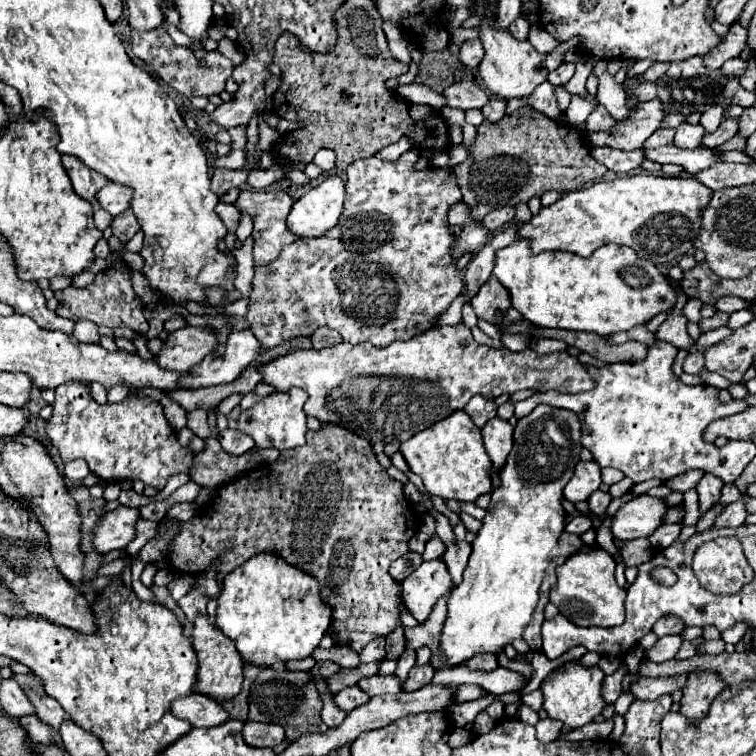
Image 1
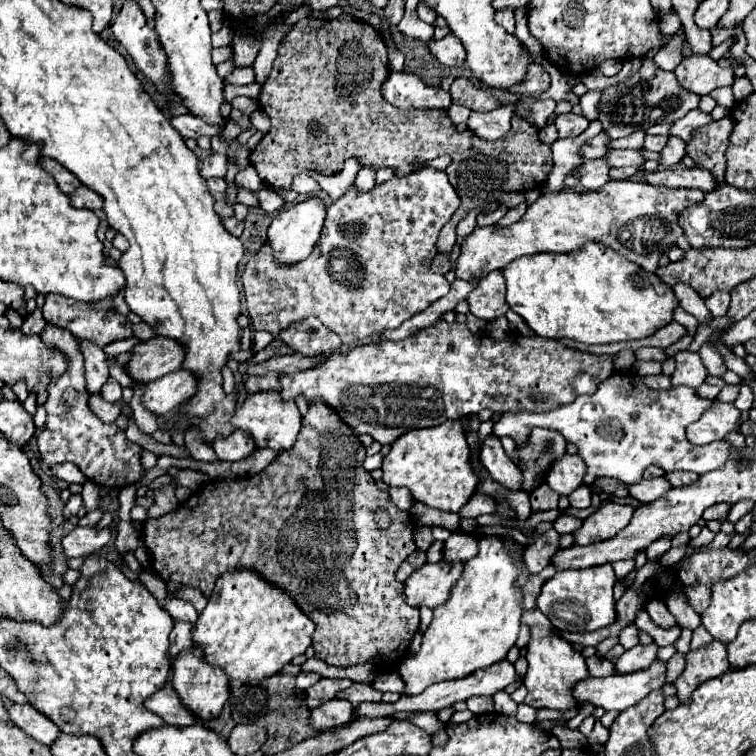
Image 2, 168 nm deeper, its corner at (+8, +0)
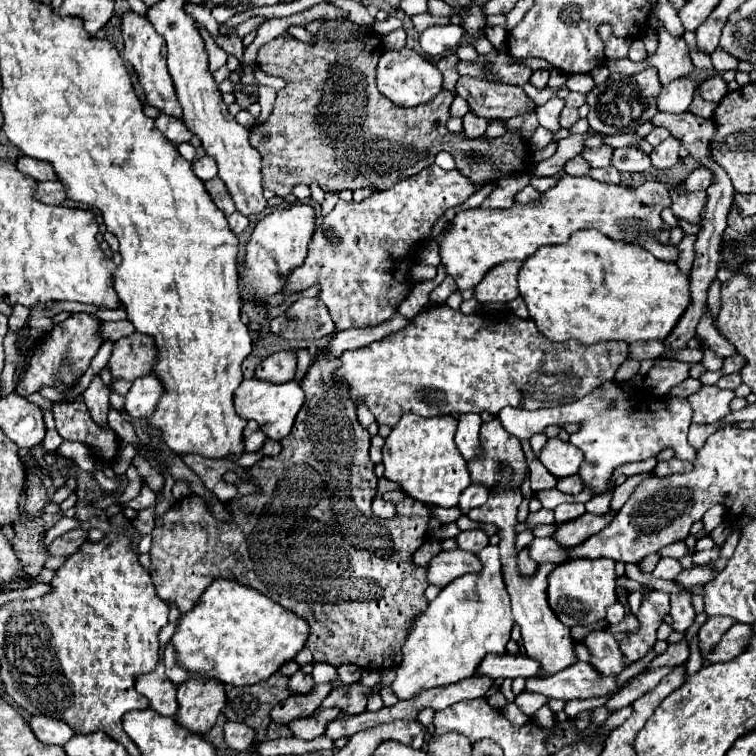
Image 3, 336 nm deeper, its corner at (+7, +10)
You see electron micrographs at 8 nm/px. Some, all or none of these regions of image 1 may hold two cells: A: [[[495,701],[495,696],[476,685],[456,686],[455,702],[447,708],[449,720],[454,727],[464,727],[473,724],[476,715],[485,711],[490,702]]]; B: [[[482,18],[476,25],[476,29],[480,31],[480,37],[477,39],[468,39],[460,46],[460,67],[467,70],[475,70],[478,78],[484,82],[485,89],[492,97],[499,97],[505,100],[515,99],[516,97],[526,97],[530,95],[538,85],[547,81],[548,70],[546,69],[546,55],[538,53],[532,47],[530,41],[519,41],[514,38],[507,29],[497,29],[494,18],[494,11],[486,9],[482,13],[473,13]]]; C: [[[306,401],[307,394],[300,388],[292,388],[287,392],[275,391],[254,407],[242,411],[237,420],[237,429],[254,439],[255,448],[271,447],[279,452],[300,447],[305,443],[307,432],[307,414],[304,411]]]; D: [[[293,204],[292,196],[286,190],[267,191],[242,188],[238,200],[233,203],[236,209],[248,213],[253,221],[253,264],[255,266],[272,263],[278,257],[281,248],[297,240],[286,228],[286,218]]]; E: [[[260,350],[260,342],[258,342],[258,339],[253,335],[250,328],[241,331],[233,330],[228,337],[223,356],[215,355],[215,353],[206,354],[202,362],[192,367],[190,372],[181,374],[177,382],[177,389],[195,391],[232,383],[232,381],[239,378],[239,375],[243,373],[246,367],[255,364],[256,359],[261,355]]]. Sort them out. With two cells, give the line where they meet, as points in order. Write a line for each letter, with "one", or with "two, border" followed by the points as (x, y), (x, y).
A: two, border (488, 693), (486, 696), (473, 700), (454, 702)
B: two, border (477, 38), (483, 50), (483, 55), (477, 64), (476, 70)
C: one
D: one
E: one

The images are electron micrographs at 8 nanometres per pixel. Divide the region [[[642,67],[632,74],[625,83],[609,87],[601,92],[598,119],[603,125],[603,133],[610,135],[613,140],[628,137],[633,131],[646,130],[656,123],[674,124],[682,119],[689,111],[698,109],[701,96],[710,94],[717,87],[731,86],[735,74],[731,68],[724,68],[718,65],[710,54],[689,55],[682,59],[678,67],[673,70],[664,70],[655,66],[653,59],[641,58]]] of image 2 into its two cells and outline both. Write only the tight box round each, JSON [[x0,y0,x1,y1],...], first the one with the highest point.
[[673,54,735,96],[597,56,701,140]]

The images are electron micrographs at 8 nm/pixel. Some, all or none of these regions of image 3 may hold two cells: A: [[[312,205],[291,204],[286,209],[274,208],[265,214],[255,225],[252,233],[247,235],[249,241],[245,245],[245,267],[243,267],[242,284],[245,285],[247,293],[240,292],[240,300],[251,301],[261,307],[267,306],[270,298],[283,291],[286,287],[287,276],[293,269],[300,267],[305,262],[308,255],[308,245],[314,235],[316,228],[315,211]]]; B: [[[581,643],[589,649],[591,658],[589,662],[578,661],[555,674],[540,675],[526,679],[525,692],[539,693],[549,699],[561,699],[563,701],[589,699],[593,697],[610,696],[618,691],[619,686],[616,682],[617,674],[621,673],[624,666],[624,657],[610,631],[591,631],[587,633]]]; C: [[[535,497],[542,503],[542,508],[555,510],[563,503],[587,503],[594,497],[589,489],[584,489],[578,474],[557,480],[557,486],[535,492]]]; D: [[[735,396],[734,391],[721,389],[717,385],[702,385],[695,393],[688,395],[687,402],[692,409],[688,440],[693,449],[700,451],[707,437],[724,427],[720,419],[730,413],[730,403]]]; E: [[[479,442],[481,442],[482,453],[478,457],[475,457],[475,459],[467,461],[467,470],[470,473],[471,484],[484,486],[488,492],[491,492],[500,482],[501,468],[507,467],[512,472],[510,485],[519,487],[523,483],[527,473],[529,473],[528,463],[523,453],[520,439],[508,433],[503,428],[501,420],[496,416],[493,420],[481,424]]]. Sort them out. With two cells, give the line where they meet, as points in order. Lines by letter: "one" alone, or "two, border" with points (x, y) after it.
A: one
B: two, border (588, 663), (603, 674), (615, 676)
C: two, border (555, 487), (565, 493), (575, 493), (584, 489)
D: two, border (692, 422), (706, 423), (719, 422)
E: one

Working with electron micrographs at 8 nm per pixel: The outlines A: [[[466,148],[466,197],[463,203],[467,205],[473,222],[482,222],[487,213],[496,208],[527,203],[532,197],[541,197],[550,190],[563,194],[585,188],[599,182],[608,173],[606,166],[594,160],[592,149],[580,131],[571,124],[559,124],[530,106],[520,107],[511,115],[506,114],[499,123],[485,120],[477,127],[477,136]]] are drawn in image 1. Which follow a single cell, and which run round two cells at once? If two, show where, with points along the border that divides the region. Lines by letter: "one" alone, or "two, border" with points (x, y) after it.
A: one

